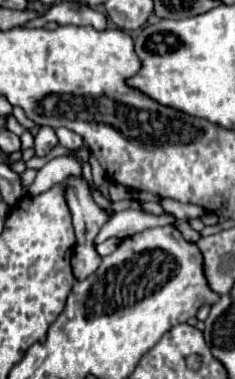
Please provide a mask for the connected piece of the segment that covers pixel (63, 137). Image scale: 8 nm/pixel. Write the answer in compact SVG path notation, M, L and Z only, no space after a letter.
M57 128L57 138L59 138L59 144L65 146L67 150L79 150L83 146L83 138L73 134L71 130L65 130L65 128Z

